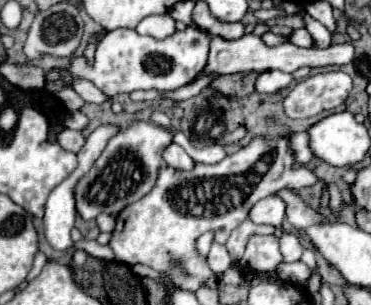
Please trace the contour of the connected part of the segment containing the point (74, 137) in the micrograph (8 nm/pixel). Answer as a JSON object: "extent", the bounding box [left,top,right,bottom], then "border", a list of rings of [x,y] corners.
{"extent":[57,129,85,153],"border":[[[63,129],[63,131],[59,133],[59,137],[57,137],[57,143],[59,143],[63,149],[67,149],[67,151],[77,153],[77,151],[83,147],[85,139],[83,139],[83,133],[81,133],[81,131]]]}

